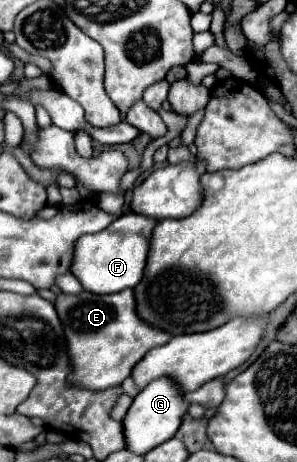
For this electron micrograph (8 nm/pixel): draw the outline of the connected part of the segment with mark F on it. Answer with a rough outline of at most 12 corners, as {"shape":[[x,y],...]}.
{"shape":[[123,214],[73,246],[91,294],[135,288],[155,220]]}

